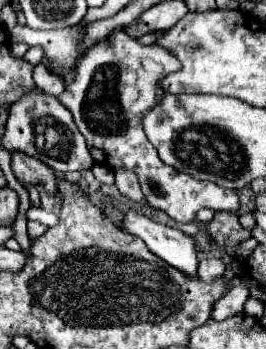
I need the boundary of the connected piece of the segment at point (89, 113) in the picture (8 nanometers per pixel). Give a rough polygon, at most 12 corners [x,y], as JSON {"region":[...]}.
{"region":[[119,29],[57,97],[95,155],[189,223],[237,191],[165,165],[141,115],[181,69]]}

